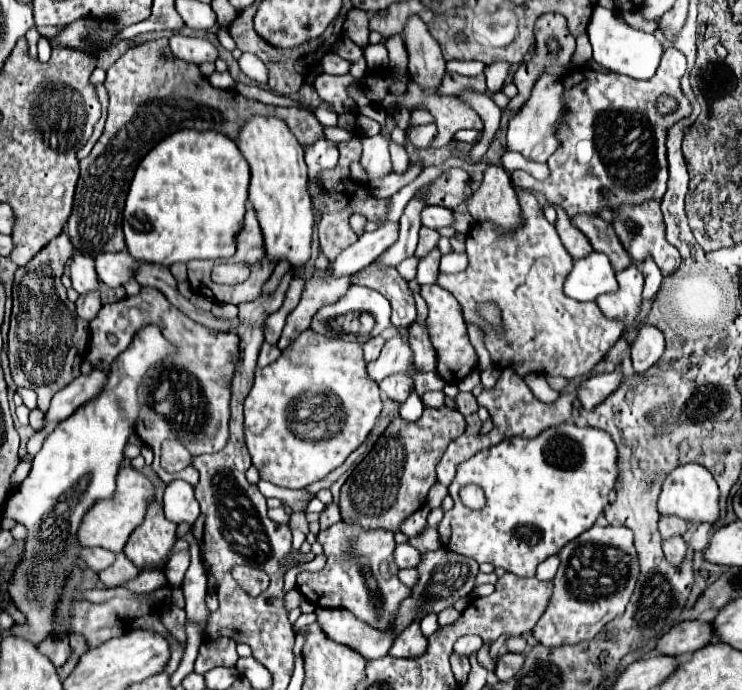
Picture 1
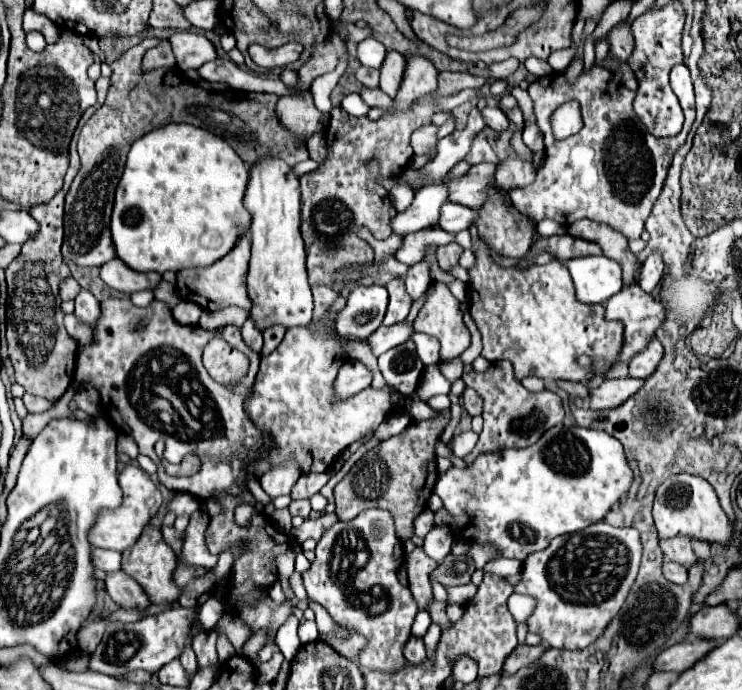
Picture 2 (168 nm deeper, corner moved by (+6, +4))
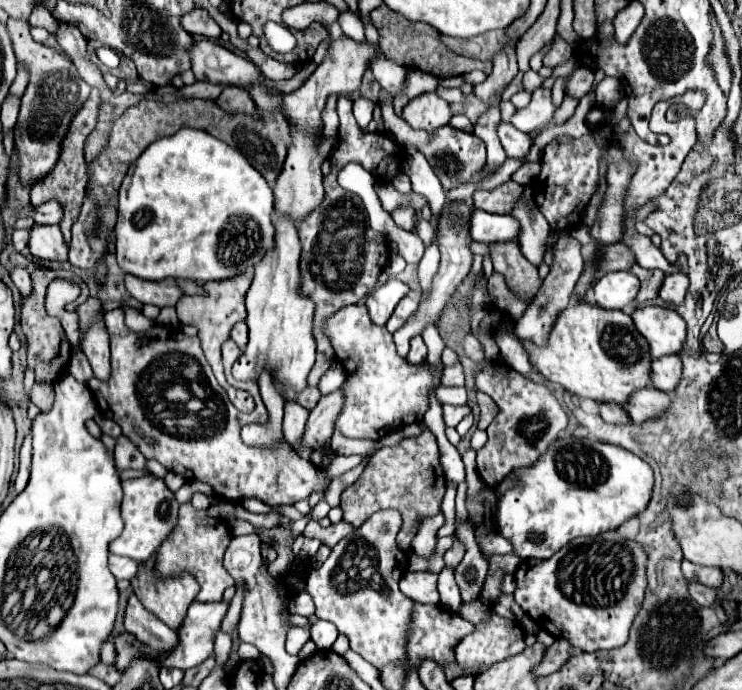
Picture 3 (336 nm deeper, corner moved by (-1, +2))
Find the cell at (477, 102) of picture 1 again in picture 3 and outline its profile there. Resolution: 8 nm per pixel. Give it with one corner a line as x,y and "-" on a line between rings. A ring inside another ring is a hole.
501,123
497,134
507,157
523,161
532,146
532,139
528,134
517,131
511,123

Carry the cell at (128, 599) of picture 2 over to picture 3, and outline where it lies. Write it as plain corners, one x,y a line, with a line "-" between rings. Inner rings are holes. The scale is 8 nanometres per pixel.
133,595
125,613
125,629
135,635
151,649
171,649
171,645
179,643
177,633
169,629
163,621
159,621
151,611
139,605
139,599

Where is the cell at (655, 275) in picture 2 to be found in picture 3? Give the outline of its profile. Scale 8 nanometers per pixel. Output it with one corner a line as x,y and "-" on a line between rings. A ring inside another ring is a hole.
677,273
677,275
667,275
665,281
663,281
663,287
659,291
659,297
671,305
681,305
683,299
685,299
685,293
687,293
687,287
689,287
689,279
687,275
683,273

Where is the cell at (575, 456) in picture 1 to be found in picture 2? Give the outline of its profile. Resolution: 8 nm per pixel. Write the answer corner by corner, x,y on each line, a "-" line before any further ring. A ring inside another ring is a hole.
564,427
548,429
532,447
504,449
478,455
472,465
464,469
450,467
436,481
434,493
442,499
446,511
452,515
450,529
464,543
490,545
498,557
514,557
524,561
530,553
542,551
548,543
564,533
576,533
596,521
602,521
632,483
632,469
624,457
622,445
606,431

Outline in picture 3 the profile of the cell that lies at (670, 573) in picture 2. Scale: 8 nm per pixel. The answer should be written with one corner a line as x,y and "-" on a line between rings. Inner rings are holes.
689,583
689,593
691,597
703,605
703,607
711,607
715,601
717,601
717,593
715,589
709,589
705,585
699,585
699,583

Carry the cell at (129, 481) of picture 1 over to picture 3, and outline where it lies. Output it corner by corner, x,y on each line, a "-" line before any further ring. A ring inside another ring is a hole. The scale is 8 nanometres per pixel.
145,475
139,479
123,481
123,501
121,501
121,517
123,517
123,533
111,543
111,553
131,557
137,563
145,563
159,549
159,545
167,539
167,535
177,525
179,503
173,491
165,485
163,479
155,475

